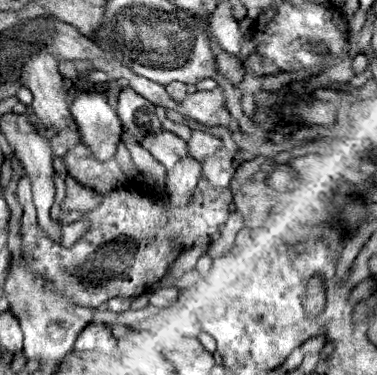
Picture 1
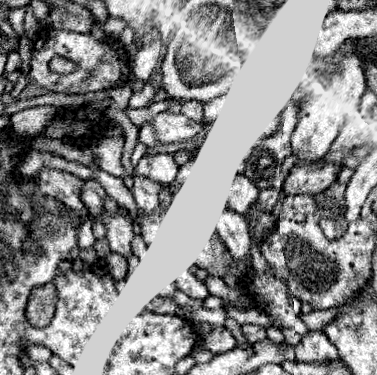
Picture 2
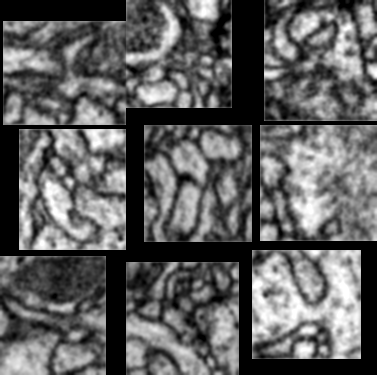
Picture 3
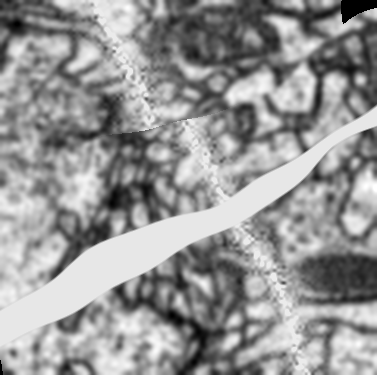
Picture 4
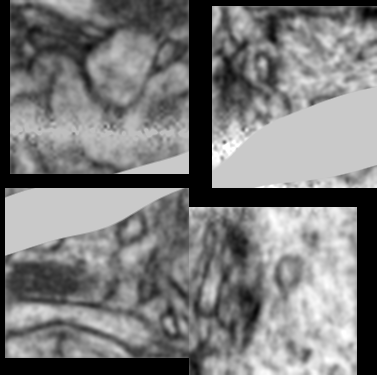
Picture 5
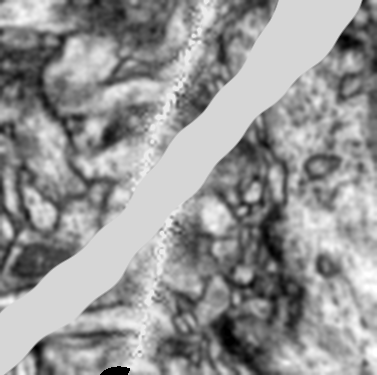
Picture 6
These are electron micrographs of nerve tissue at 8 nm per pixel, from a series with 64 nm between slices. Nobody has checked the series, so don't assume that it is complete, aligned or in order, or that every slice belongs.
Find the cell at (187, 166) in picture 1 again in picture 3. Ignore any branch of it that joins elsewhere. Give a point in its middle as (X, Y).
(186, 209)

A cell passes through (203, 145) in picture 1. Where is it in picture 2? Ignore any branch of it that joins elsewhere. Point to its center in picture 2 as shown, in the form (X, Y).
(161, 168)

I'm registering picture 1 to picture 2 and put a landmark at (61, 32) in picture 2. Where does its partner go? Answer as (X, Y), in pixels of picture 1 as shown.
(320, 12)

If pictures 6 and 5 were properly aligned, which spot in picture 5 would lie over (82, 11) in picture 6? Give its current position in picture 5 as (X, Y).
(130, 3)

